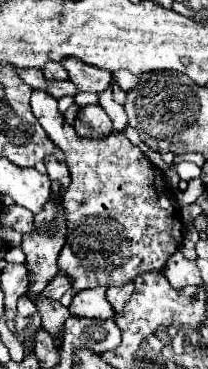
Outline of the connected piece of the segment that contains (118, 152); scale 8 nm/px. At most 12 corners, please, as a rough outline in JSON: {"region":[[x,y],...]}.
{"region":[[31,111],[65,153],[73,289],[161,271],[183,241],[163,173],[123,133],[81,139]]}

